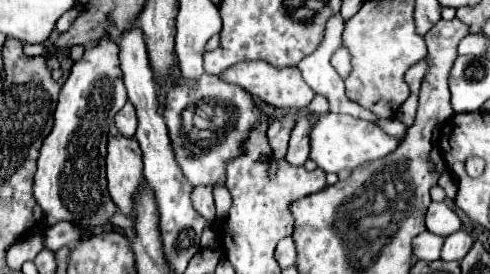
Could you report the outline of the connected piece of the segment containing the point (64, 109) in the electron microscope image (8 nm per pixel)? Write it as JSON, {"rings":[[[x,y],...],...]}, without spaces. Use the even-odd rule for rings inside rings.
{"rings":[[[110,37],[98,39],[98,45],[88,47],[82,59],[72,65],[70,77],[60,89],[54,127],[44,139],[34,177],[34,197],[46,213],[48,223],[72,221],[88,233],[96,233],[116,211],[106,189],[104,159],[114,115],[128,101],[118,53],[116,41]]]}

